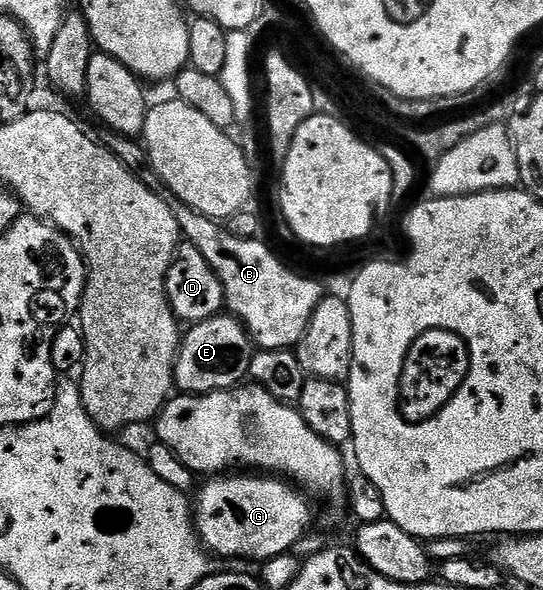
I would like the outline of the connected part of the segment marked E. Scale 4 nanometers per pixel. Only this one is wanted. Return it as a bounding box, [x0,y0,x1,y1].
[174,313,252,395]

